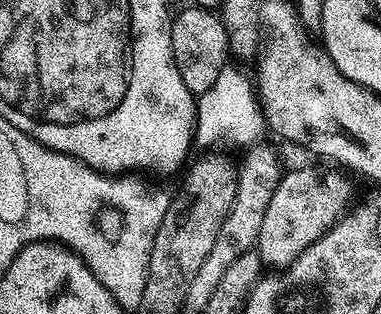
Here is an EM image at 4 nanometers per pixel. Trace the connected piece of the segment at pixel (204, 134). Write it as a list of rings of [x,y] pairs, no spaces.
[[[232,65],[223,68],[211,89],[197,99],[197,135],[203,139],[231,139],[235,147],[250,148],[258,144],[265,132],[264,108],[256,84]]]

